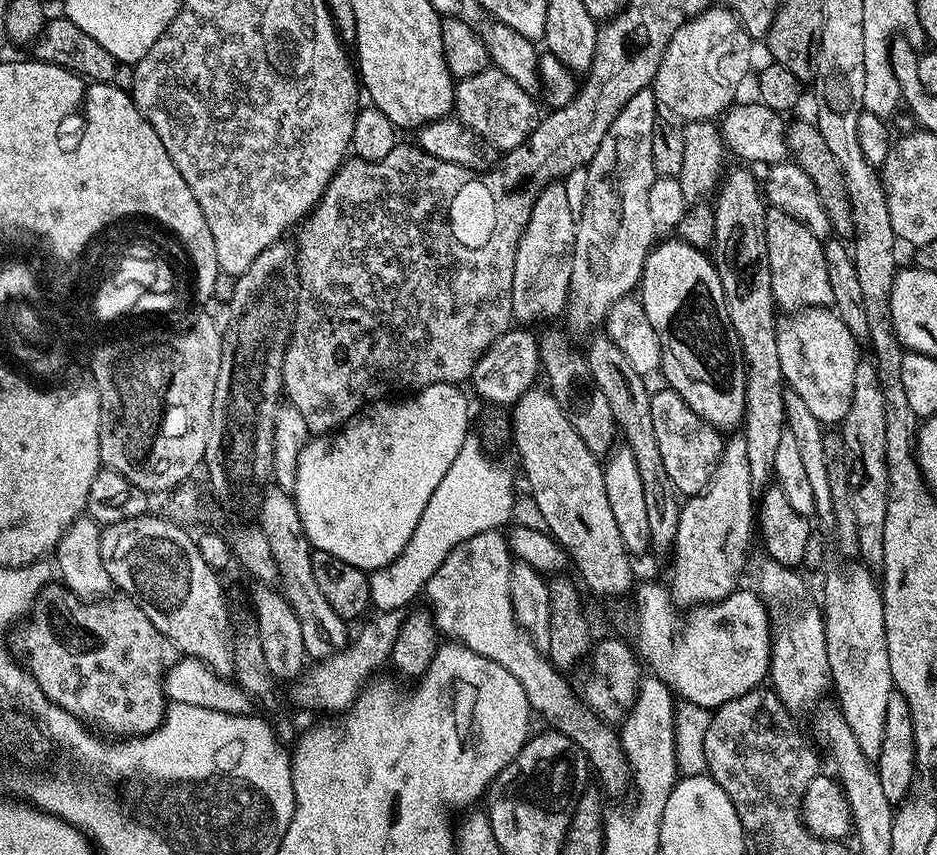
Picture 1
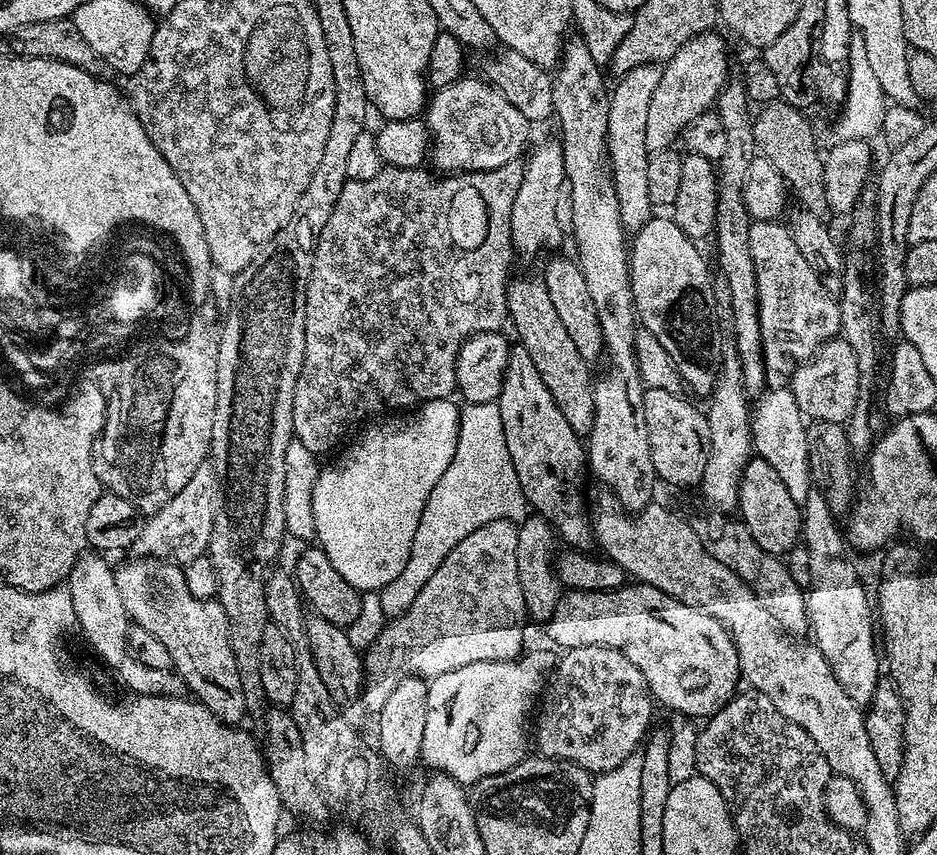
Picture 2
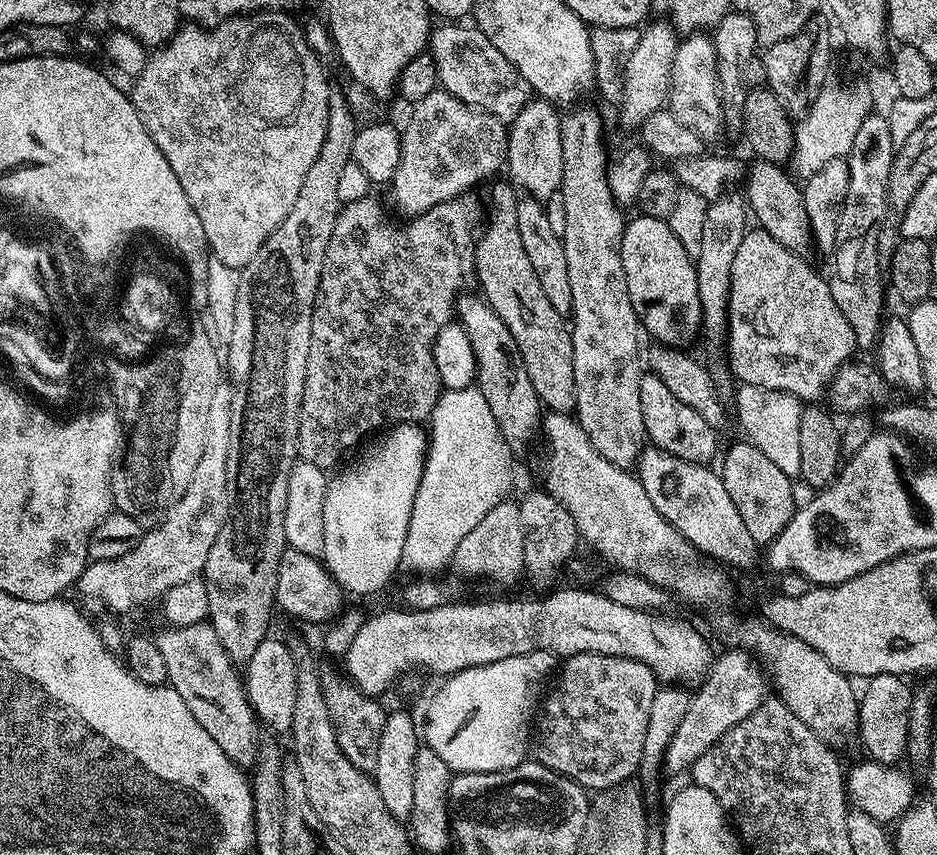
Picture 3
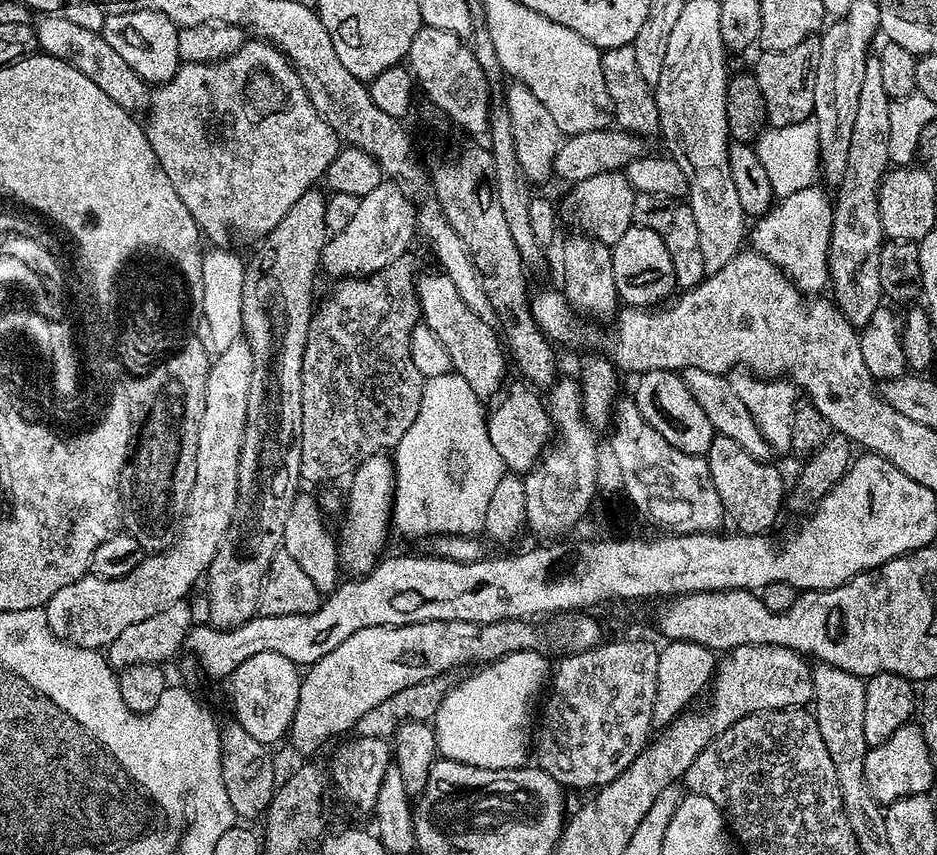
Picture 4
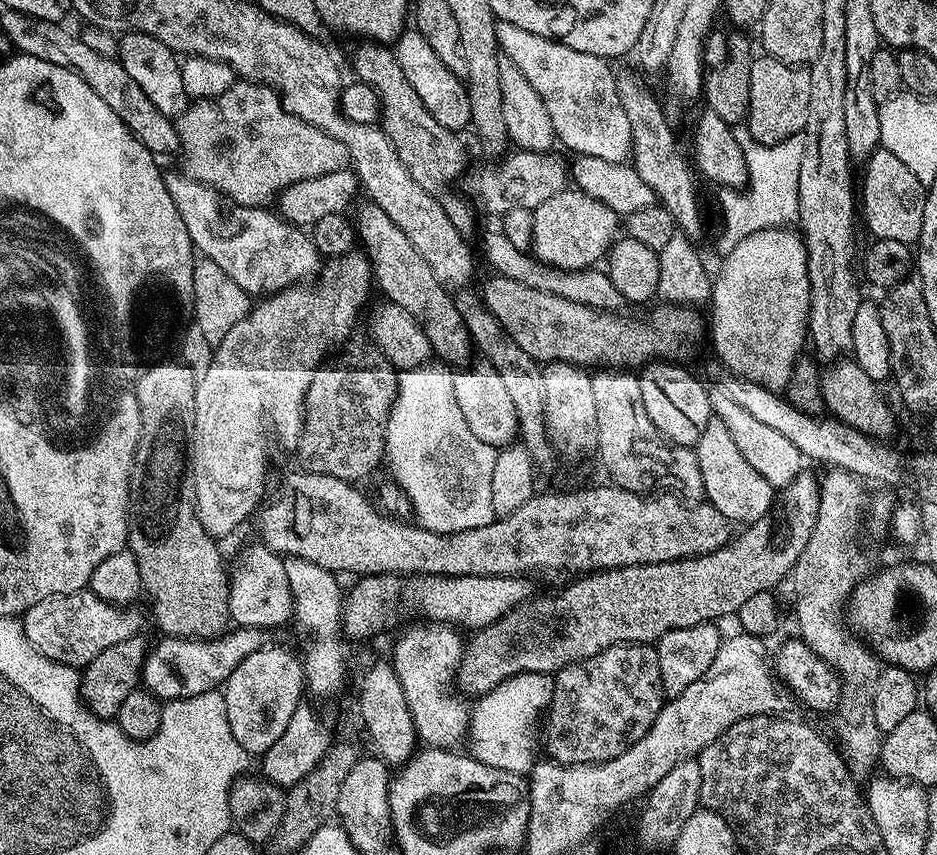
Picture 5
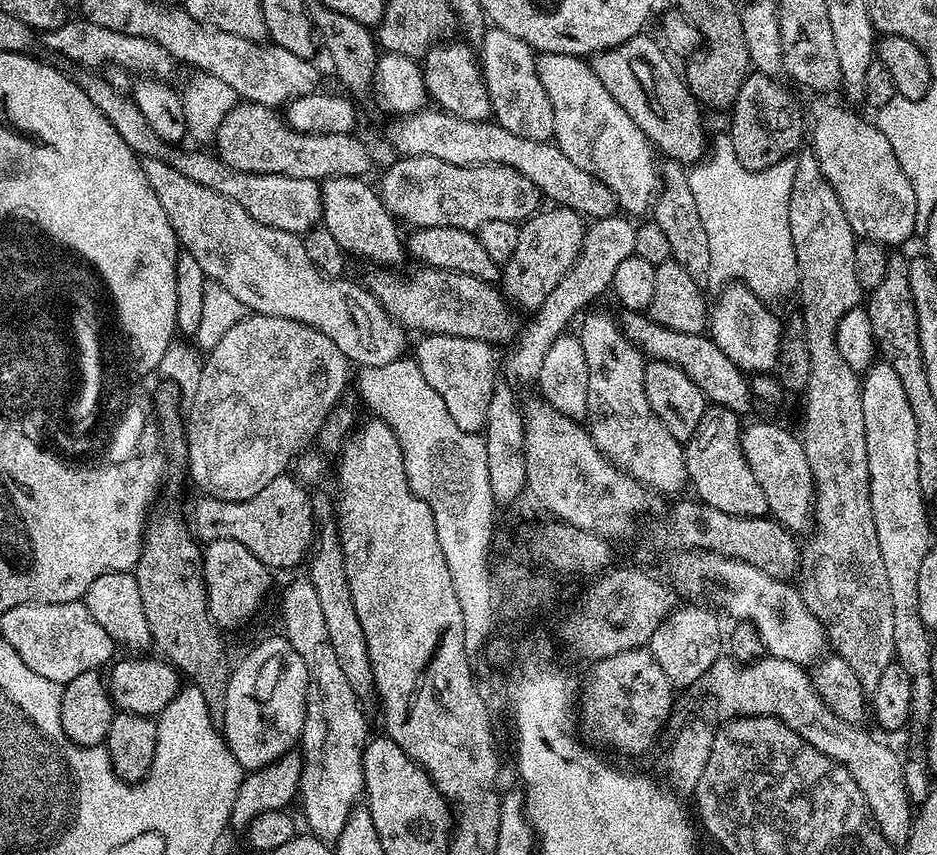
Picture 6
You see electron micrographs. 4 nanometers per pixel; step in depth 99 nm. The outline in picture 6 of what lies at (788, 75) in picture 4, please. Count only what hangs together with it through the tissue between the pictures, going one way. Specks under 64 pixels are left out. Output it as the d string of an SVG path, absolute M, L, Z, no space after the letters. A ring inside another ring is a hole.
M749 71L730 109L734 154L738 162L742 162L742 166L751 172L789 159L801 147L800 139L806 136L806 120L800 117L795 98L776 79L775 75L767 72Z

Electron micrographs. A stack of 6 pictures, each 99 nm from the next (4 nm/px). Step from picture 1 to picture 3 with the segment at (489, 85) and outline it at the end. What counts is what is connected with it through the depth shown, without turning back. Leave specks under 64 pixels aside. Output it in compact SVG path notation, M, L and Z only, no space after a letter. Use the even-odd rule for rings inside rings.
M437 90L426 94L422 102L418 102L411 109L412 117L408 125L402 128L400 137L400 162L398 170L392 175L390 189L392 200L404 218L421 216L439 204L454 200L468 194L475 184L483 180L491 181L496 171L503 169L508 154L508 128L506 124L487 112L473 108L464 101L451 96L446 91Z

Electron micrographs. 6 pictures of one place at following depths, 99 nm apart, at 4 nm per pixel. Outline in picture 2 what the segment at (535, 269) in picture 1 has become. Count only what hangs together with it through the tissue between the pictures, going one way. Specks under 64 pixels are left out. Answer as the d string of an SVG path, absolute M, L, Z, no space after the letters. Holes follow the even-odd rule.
M559 139L540 140L531 145L527 149L526 159L523 161L524 177L522 184L518 186L518 194L514 198L514 210L510 218L510 226L512 227L512 246L517 253L520 252L524 256L536 256L540 252L540 248L552 248L548 250L556 250L562 239L562 233L558 226L558 213L554 210L558 207L558 198L560 197L560 187L564 185L564 155L560 149Z

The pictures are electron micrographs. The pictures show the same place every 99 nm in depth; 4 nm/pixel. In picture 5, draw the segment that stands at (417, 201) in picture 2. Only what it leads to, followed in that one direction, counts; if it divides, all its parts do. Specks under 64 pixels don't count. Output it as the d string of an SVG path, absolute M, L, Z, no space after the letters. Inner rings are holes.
M349 343L349 348L341 354L340 361L333 368L321 366L314 374L314 382L310 382L310 390L306 390L304 399L304 429L294 449L294 455L300 459L299 467L303 471L360 482L356 480L370 475L379 462L381 464L385 459L384 435L392 403L396 400L398 372L375 343L367 343Z

